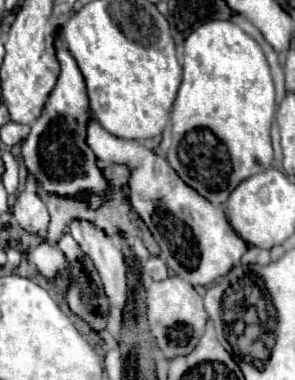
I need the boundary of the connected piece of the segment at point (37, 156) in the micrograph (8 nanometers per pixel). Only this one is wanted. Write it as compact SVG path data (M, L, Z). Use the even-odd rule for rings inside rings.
M61 36L55 38L55 52L61 64L61 74L53 92L49 94L49 100L41 116L35 120L29 136L21 144L23 164L29 170L29 176L33 176L45 192L63 198L81 196L87 192L85 200L89 208L97 210L101 204L107 202L109 180L97 166L97 156L87 146L87 124L91 120L91 110L89 110L85 78L77 66L77 60L71 56Z

